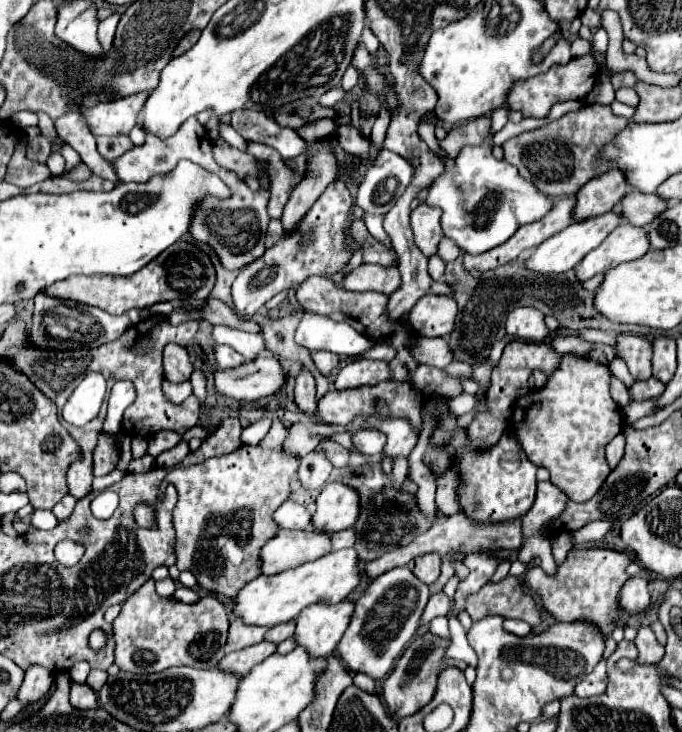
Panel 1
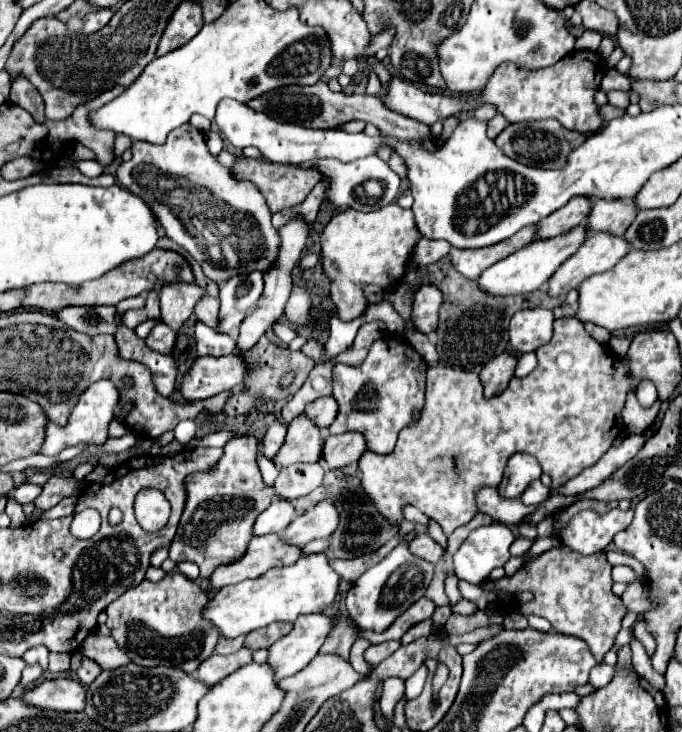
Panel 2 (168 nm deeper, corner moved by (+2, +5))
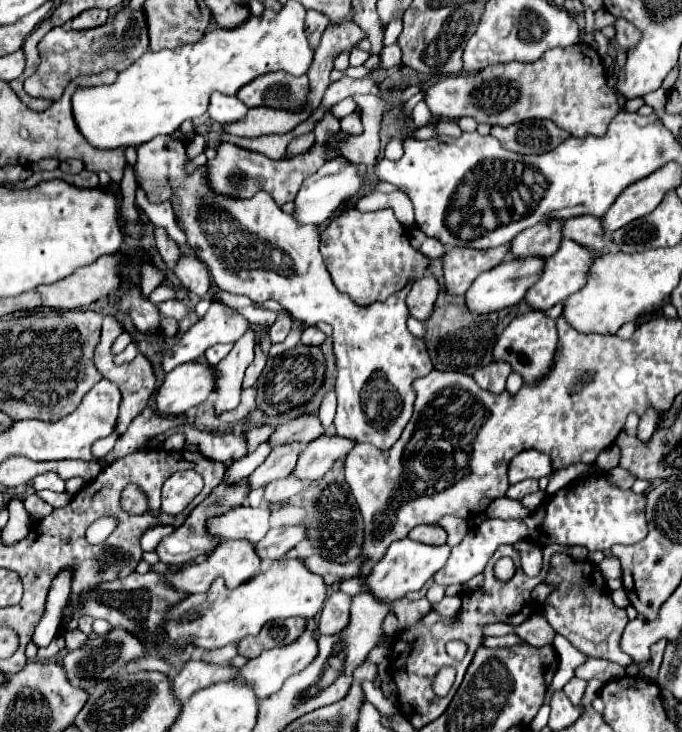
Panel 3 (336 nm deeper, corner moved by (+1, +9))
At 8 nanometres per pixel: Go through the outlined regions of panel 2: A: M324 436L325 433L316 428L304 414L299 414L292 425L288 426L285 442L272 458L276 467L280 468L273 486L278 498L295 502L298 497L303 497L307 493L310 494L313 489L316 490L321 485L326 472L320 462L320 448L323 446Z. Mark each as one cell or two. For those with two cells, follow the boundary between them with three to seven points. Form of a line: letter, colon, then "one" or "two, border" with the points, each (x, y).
A: two, border (319, 462), (294, 463), (280, 468)

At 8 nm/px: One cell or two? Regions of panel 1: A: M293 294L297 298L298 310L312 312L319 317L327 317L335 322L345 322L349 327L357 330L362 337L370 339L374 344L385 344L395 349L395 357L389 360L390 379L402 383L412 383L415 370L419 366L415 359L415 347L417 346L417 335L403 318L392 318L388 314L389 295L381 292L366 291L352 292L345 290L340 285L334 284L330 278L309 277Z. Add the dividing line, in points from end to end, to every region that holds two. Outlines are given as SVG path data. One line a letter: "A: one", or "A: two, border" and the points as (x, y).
A: one

